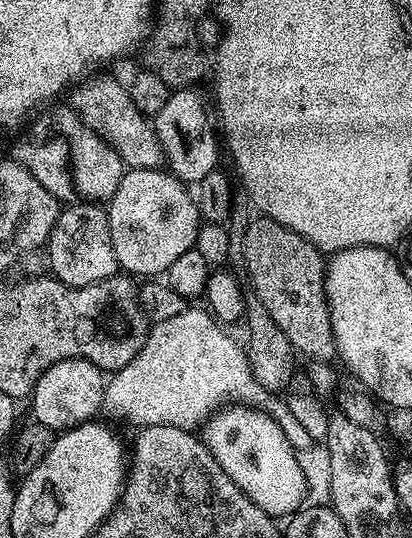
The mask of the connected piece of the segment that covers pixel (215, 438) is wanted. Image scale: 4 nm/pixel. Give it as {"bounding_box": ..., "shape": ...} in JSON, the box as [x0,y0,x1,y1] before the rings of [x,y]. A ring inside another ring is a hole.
{"bounding_box":[201,403,307,519],"shape":[[[235,403],[232,409],[219,407],[207,417],[201,429],[201,440],[221,463],[221,471],[241,487],[241,491],[261,511],[276,519],[287,519],[298,512],[307,500],[307,477],[303,474],[300,454],[289,443],[270,412],[259,407]]]}

